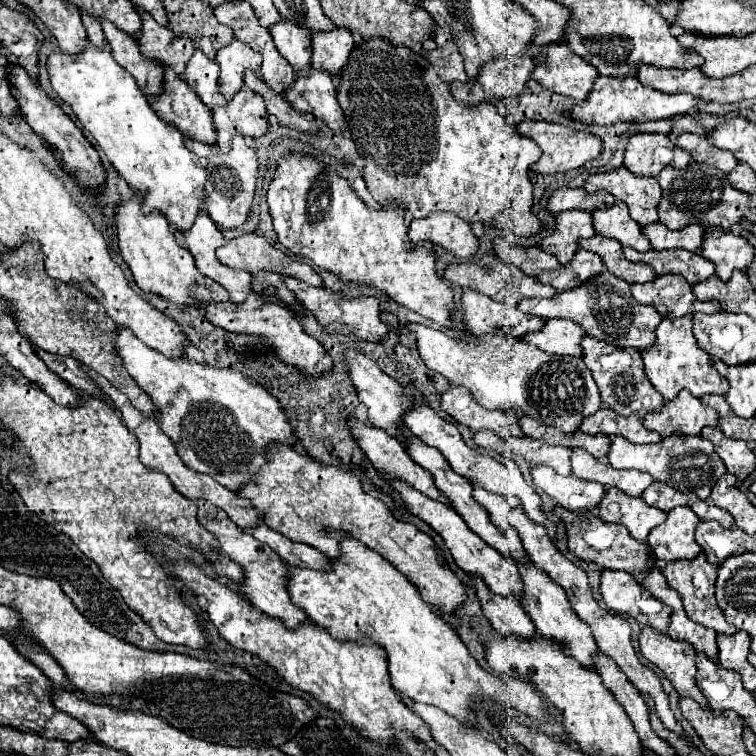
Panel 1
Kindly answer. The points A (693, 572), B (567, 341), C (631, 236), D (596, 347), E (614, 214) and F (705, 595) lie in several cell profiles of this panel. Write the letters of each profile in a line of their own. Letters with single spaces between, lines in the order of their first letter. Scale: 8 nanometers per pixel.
A F
B
C E
D

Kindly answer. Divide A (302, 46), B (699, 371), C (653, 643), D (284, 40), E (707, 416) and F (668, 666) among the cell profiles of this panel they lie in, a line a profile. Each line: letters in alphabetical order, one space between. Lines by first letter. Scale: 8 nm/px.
A D
B
C F
E

